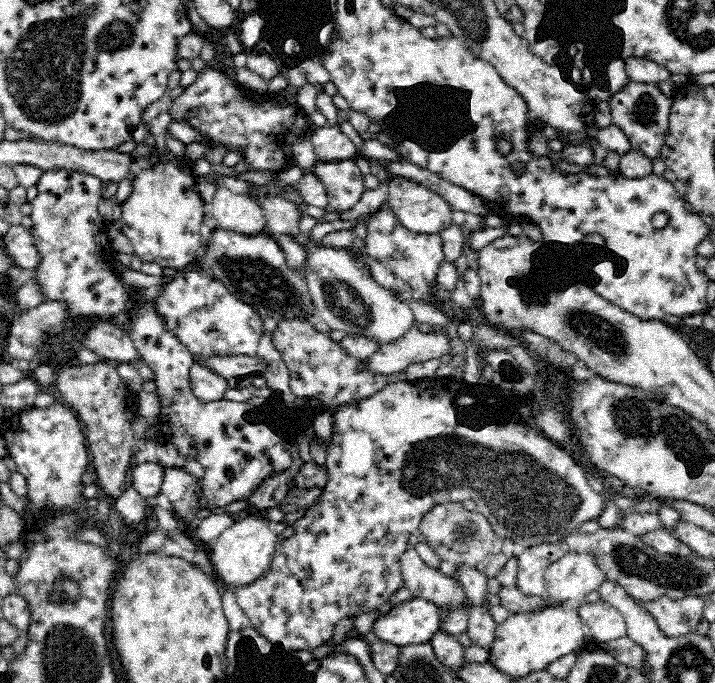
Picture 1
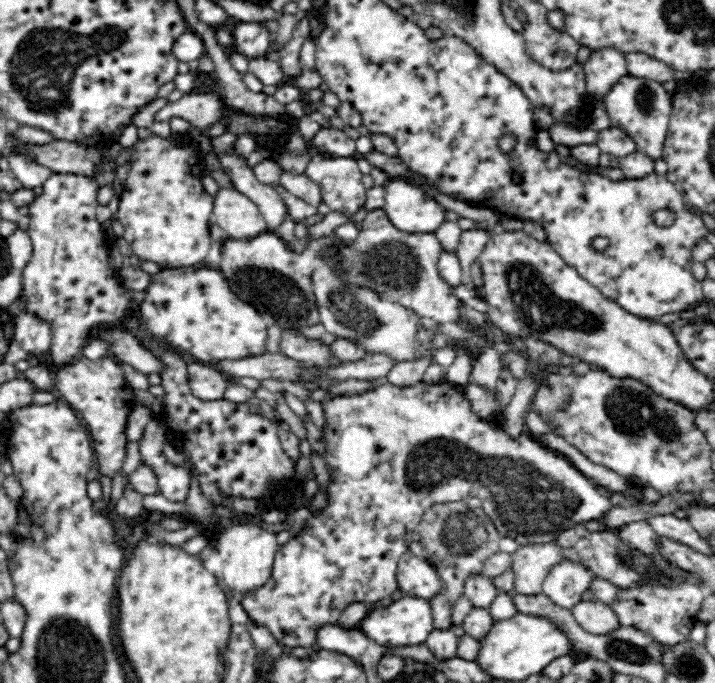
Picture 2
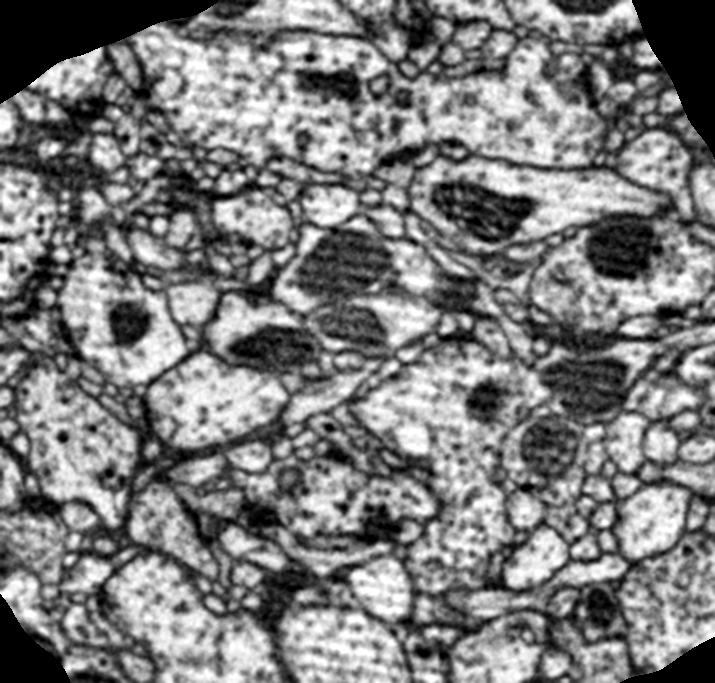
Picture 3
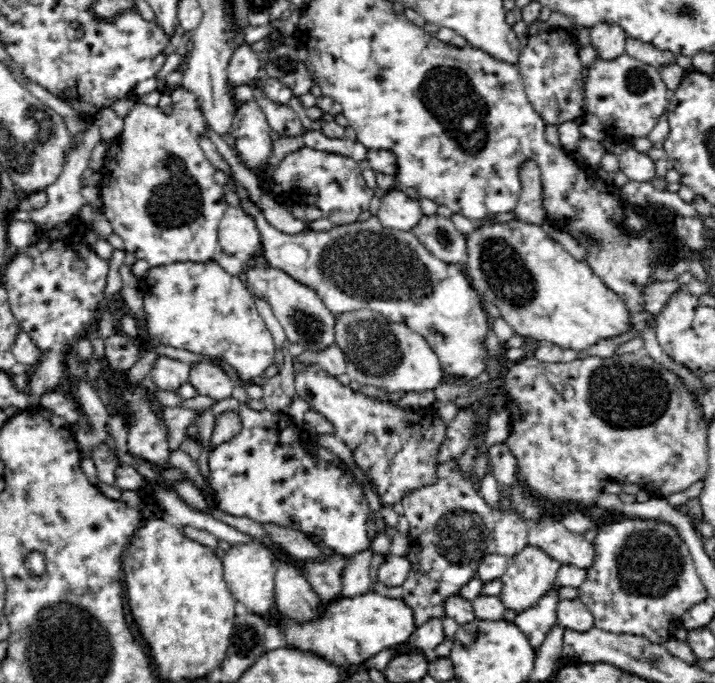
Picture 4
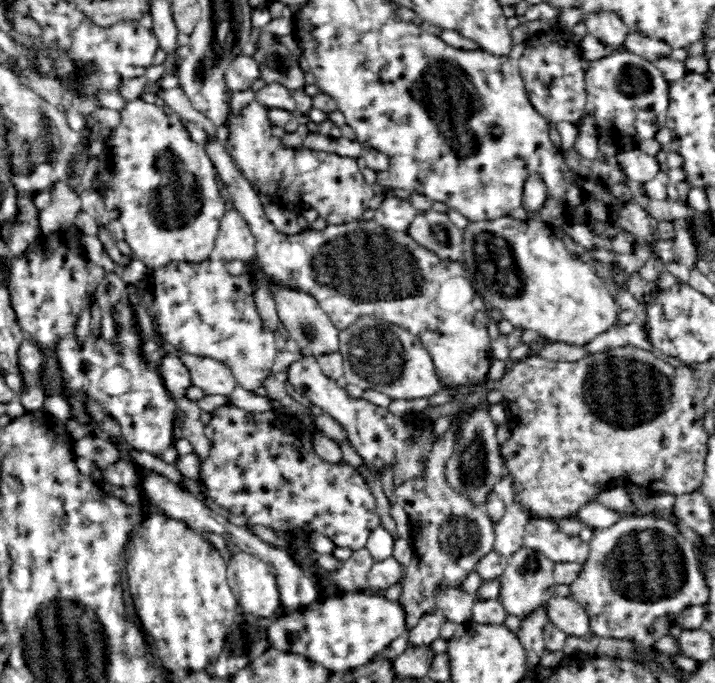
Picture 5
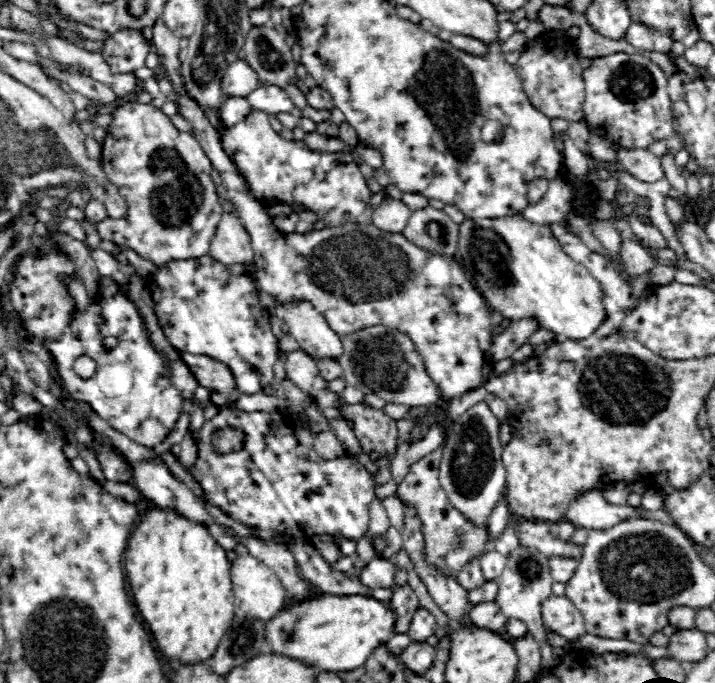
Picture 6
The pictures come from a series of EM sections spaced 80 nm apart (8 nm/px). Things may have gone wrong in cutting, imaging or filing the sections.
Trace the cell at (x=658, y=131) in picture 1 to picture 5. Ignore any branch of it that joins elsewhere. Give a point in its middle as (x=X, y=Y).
(x=625, y=92)

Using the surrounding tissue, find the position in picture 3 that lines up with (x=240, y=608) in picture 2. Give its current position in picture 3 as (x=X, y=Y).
(x=401, y=630)

